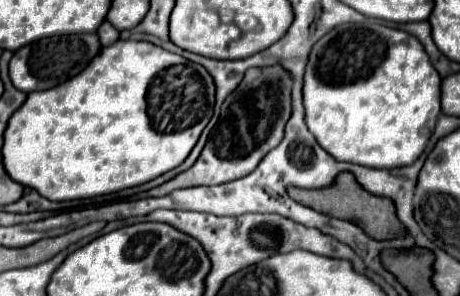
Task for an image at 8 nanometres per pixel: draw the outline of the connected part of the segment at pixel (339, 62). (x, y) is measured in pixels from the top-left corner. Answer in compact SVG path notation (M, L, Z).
M377 22L339 24L315 42L303 76L305 124L319 146L337 160L363 164L369 168L409 166L425 150L435 128L439 110L441 76L431 66L421 42L403 30Z

